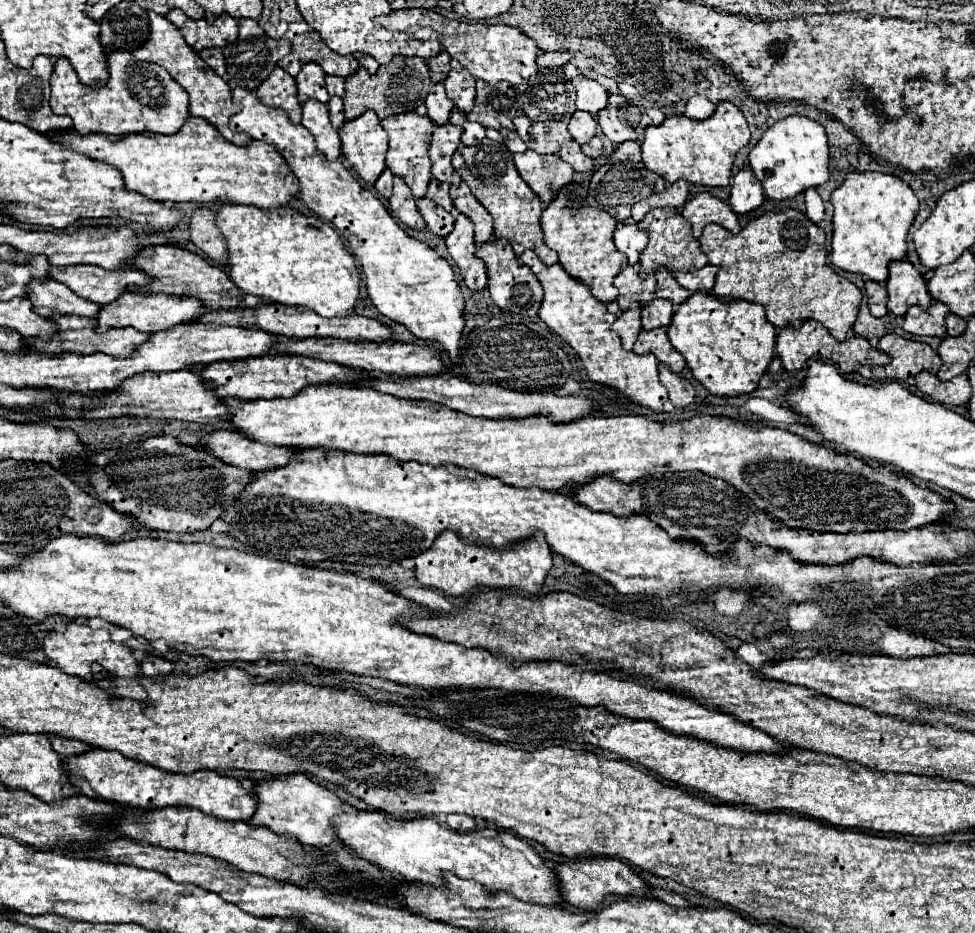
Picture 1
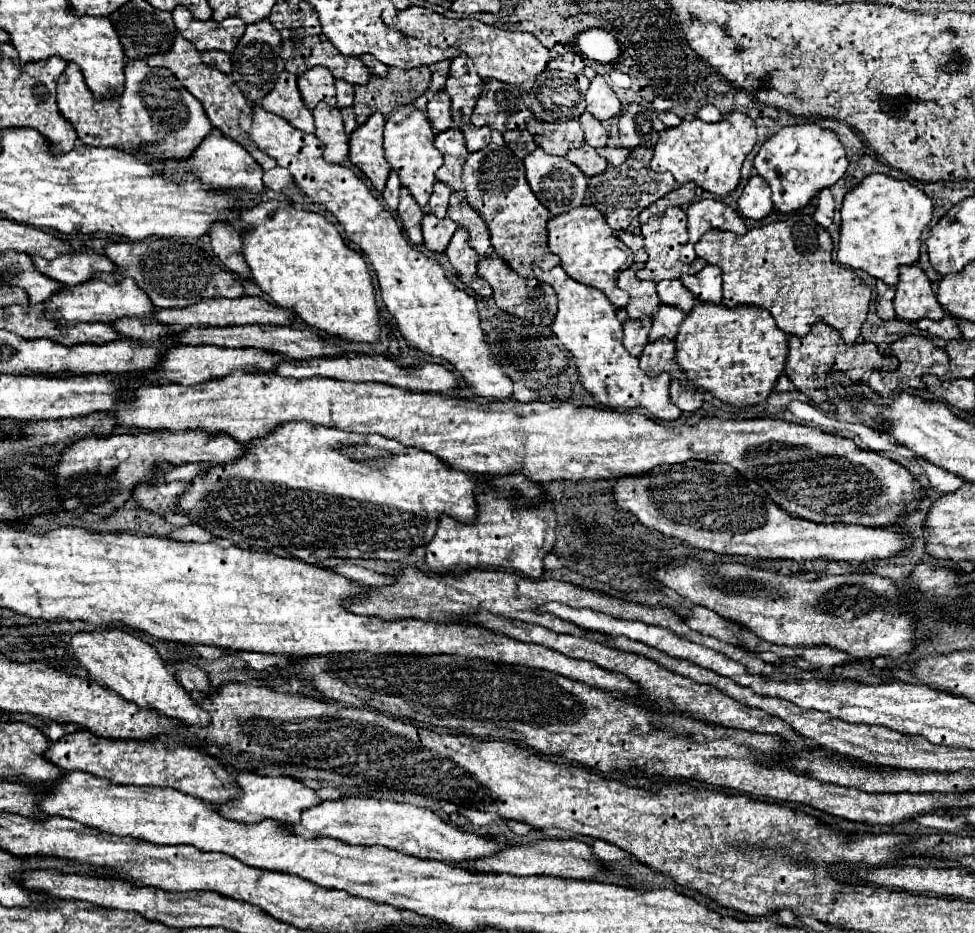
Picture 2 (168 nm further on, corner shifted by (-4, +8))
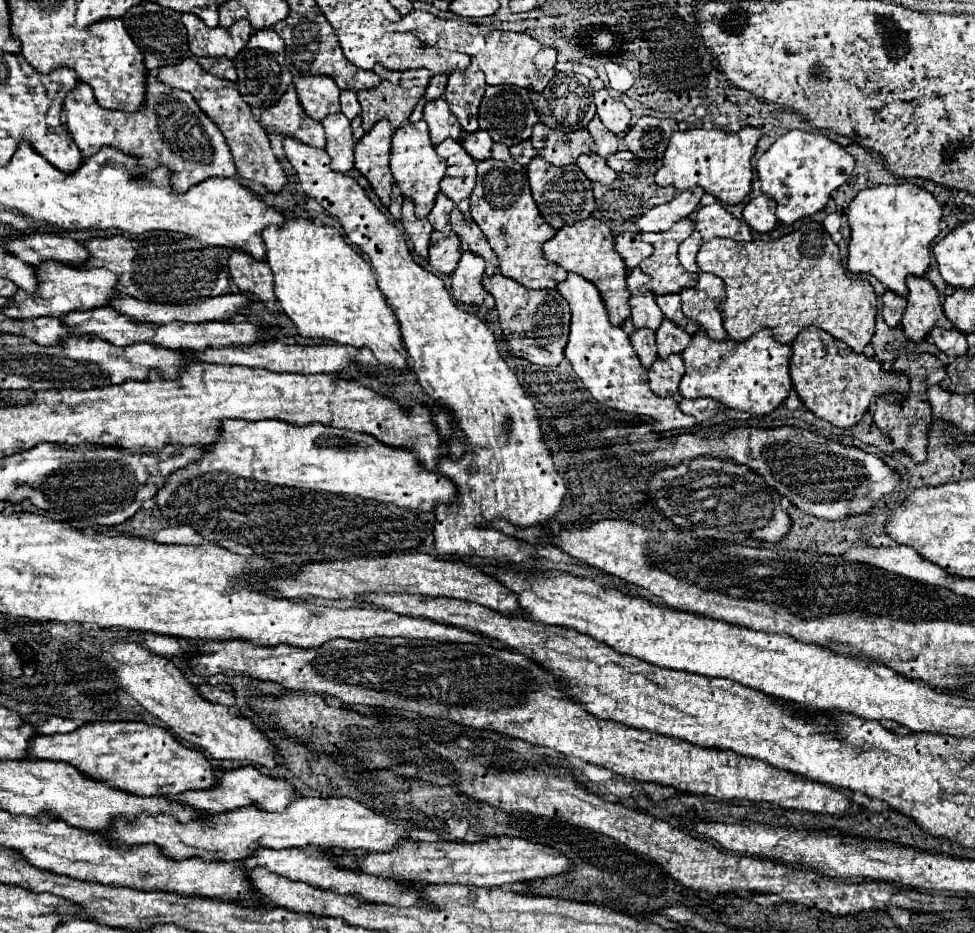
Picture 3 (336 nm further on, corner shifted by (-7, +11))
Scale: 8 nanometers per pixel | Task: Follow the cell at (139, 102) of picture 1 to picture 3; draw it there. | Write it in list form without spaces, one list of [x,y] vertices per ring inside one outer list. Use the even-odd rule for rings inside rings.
[[[147,75],[145,103],[135,113],[99,107],[91,87],[83,81],[77,81],[63,101],[61,123],[71,133],[83,157],[91,157],[103,145],[109,145],[127,155],[137,155],[143,163],[143,169],[167,165],[173,171],[171,183],[181,193],[209,177],[233,177],[237,171],[223,133],[207,115],[203,115],[193,95],[163,85],[155,75]]]

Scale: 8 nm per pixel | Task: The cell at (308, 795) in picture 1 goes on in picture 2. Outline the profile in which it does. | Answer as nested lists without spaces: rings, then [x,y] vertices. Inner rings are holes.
[[[240,772],[236,776],[236,784],[242,790],[242,798],[236,802],[216,806],[216,810],[224,818],[232,818],[232,820],[240,820],[240,822],[260,822],[266,818],[274,818],[278,822],[292,824],[292,822],[300,822],[302,810],[320,802],[320,798],[316,796],[316,790],[312,790],[312,788],[304,786],[300,780],[294,780],[288,776],[262,776],[262,774],[254,774],[254,772]]]

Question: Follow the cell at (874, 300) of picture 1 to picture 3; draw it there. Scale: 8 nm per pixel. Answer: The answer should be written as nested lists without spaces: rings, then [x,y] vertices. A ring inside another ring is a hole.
[[[885,291],[883,293],[883,319],[889,327],[897,327],[901,323],[901,315],[907,307],[905,297],[893,293],[893,291]]]

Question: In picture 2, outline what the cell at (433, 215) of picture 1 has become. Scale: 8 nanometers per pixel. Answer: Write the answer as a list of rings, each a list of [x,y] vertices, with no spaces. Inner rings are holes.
[[[426,212],[426,216],[422,218],[422,234],[424,234],[424,244],[430,252],[438,252],[442,254],[450,242],[450,238],[456,232],[456,222],[452,222],[450,218],[432,218],[432,214]]]

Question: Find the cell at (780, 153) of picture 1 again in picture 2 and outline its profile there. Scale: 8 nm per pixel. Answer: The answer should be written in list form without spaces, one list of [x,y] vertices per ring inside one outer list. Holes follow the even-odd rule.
[[[818,124],[784,126],[756,154],[754,170],[772,188],[774,208],[782,214],[796,212],[824,188],[834,186],[846,172],[848,160],[838,136],[832,130],[822,130]]]

